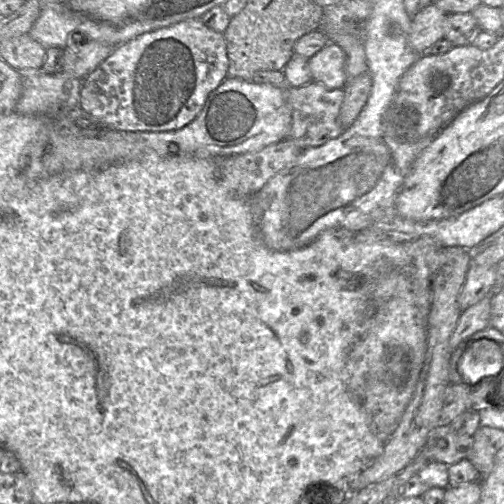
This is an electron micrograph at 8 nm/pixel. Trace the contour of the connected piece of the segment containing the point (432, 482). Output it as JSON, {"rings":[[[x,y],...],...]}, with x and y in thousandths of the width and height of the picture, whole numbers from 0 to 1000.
{"rings":[[[855,915],[839,931],[821,940],[800,962],[792,962],[780,984],[790,988],[837,986],[837,982],[859,966],[887,968],[889,925],[875,917]]]}

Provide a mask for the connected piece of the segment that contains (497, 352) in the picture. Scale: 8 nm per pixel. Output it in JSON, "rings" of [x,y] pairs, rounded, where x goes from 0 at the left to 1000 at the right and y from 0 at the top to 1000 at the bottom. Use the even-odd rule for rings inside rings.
{"rings":[[[966,673],[931,685],[911,714],[909,736],[921,760],[938,768],[948,756],[996,734],[996,702],[990,687]]]}

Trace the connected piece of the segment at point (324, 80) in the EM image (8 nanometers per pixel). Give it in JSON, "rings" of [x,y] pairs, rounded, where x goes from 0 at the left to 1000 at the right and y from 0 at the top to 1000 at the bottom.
{"rings":[[[651,85],[611,119],[621,161],[651,177],[681,175],[688,161],[685,107],[661,85]]]}

